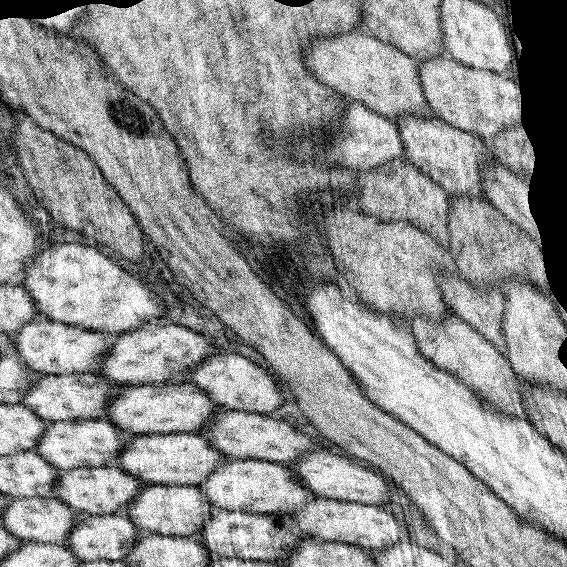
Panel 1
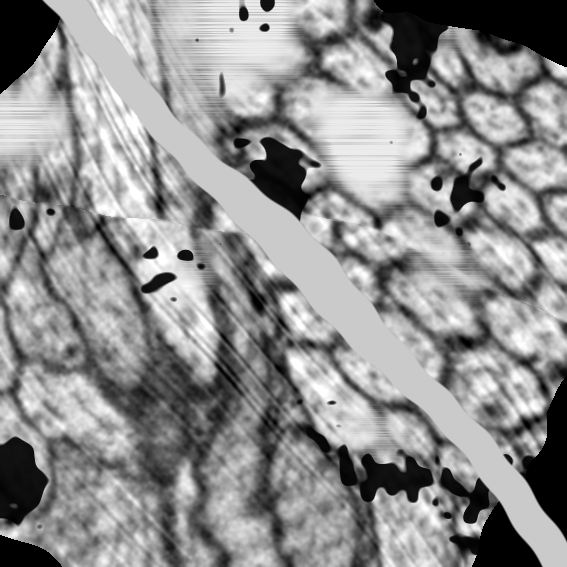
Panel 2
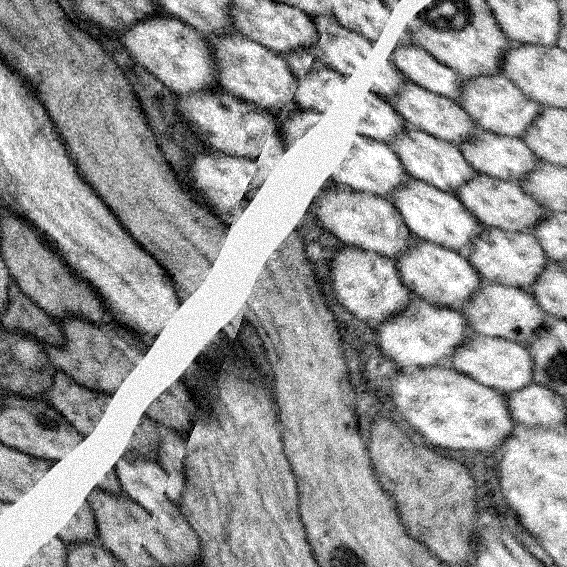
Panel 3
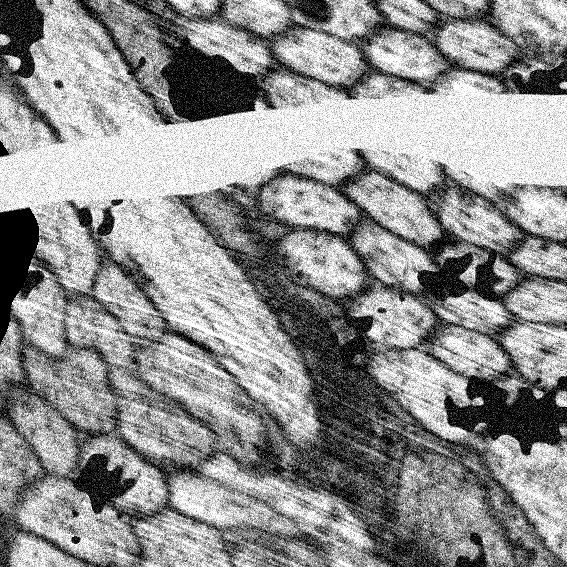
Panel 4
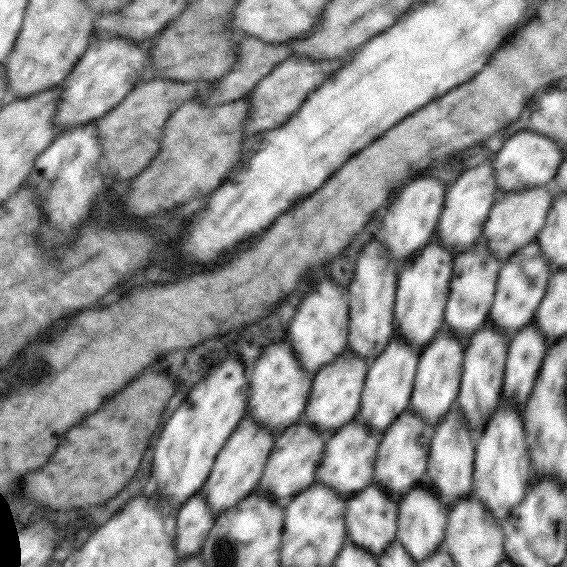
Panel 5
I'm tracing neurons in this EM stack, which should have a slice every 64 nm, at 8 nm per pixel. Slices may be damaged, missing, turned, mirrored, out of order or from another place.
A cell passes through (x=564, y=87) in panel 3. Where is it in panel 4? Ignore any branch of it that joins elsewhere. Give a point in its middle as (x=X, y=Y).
(x=542, y=20)

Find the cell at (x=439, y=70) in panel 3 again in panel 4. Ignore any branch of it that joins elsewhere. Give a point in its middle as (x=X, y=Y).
(x=400, y=8)

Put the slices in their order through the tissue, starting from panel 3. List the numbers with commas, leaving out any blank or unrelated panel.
3, 1, 5, 2, 4

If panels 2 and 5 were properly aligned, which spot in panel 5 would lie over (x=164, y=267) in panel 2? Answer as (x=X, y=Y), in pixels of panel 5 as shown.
(x=239, y=206)

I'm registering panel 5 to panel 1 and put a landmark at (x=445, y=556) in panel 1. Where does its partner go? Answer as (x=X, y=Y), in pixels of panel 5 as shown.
(x=505, y=142)

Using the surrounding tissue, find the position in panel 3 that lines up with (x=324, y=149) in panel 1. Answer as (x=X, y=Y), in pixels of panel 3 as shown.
(x=204, y=478)

